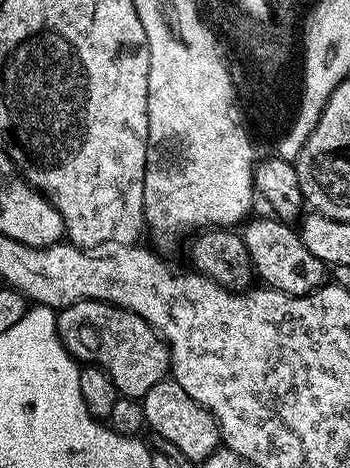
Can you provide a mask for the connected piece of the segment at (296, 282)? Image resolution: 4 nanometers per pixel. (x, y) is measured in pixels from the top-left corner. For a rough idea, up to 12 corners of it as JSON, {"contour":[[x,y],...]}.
{"contour":[[275,217],[242,227],[255,274],[272,290],[309,295],[326,264]]}

